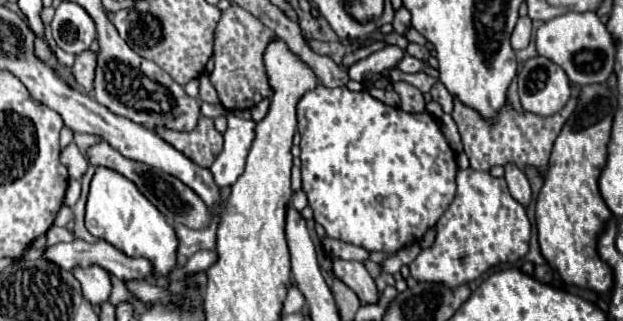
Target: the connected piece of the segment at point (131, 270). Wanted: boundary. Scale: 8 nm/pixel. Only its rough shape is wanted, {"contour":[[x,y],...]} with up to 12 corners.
{"contour":[[107,241],[57,243],[45,257],[69,271],[99,265],[119,279],[147,279],[147,259]]}

